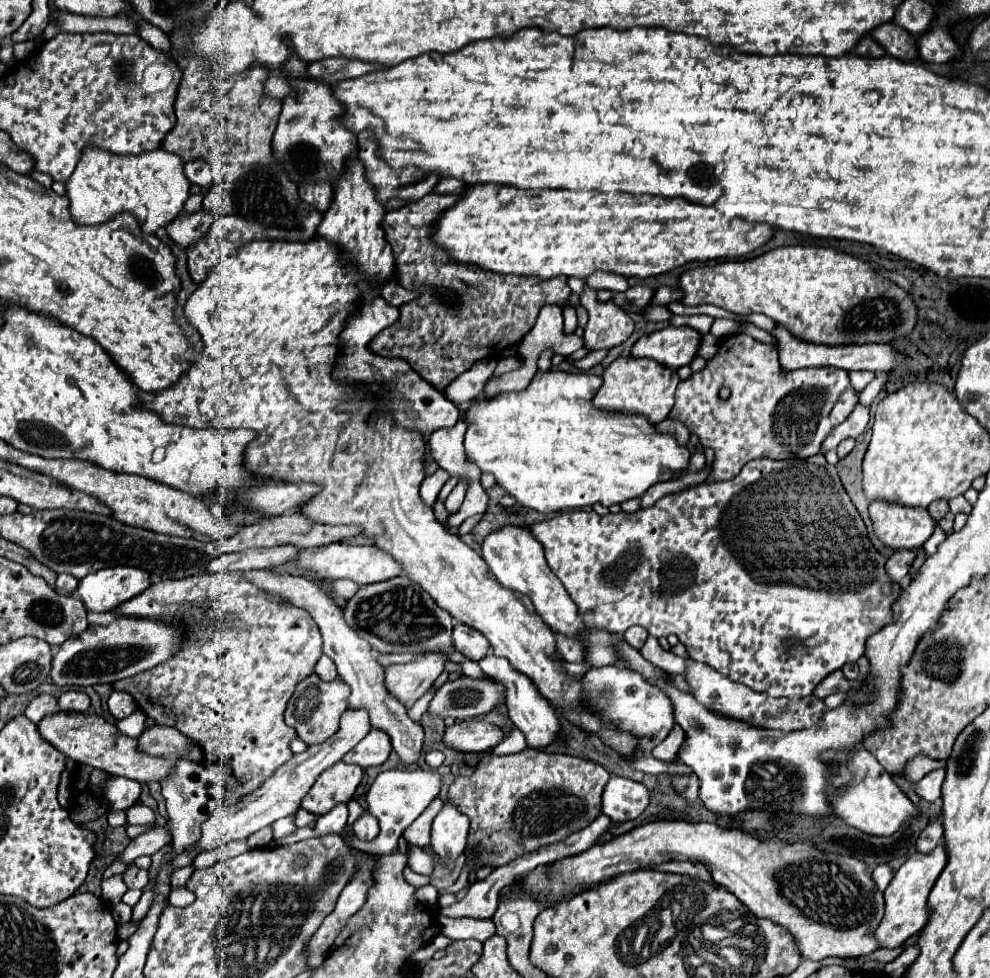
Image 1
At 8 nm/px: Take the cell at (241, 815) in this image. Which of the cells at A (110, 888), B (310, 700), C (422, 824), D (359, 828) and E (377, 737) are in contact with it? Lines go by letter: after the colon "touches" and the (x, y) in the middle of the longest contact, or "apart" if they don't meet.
A: apart
B: touches (331, 734)
C: apart
D: apart
E: touches (356, 743)

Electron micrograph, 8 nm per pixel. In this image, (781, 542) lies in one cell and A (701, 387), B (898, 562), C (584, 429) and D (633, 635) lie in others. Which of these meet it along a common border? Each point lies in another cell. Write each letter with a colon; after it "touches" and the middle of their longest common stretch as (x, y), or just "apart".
A: touches (761, 458)
B: touches (887, 574)
C: touches (569, 510)
D: touches (637, 625)

